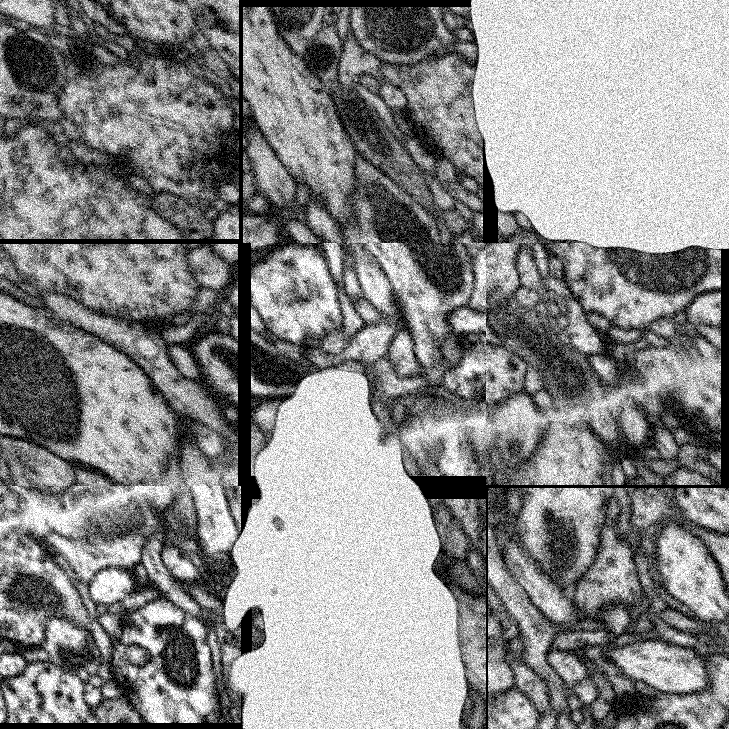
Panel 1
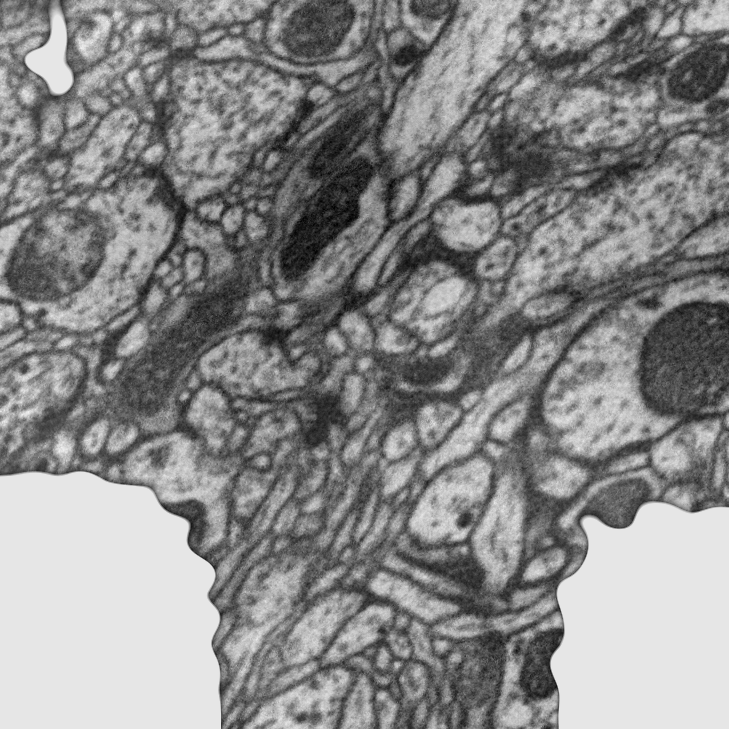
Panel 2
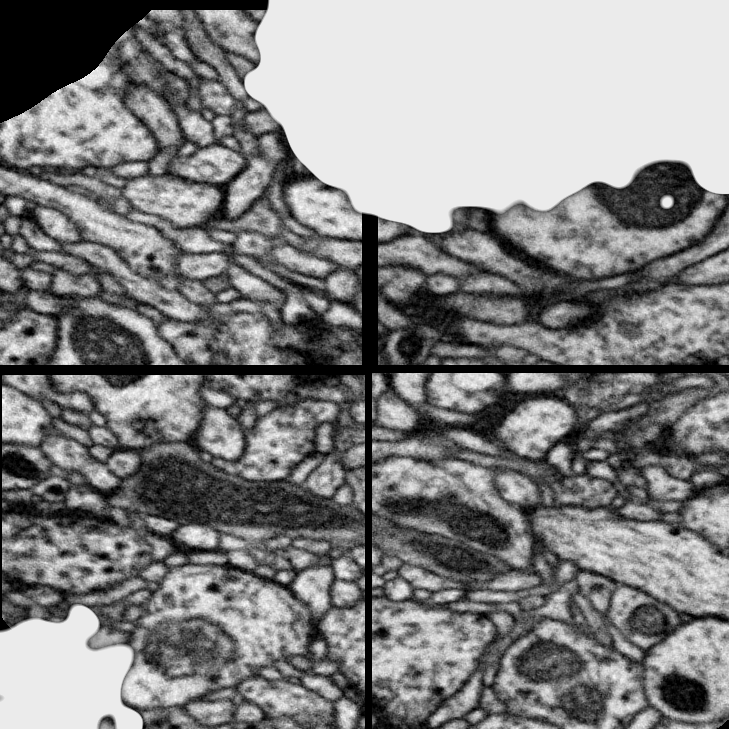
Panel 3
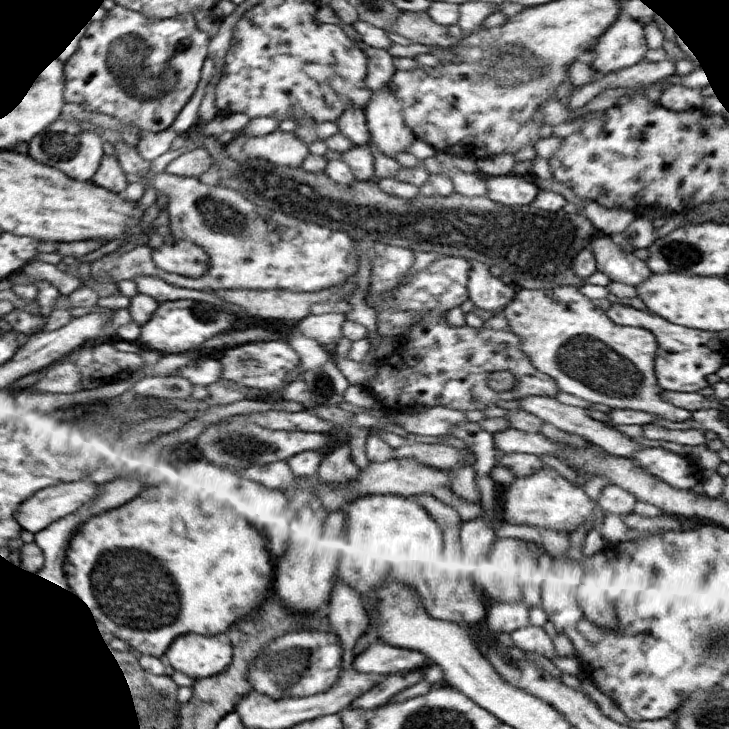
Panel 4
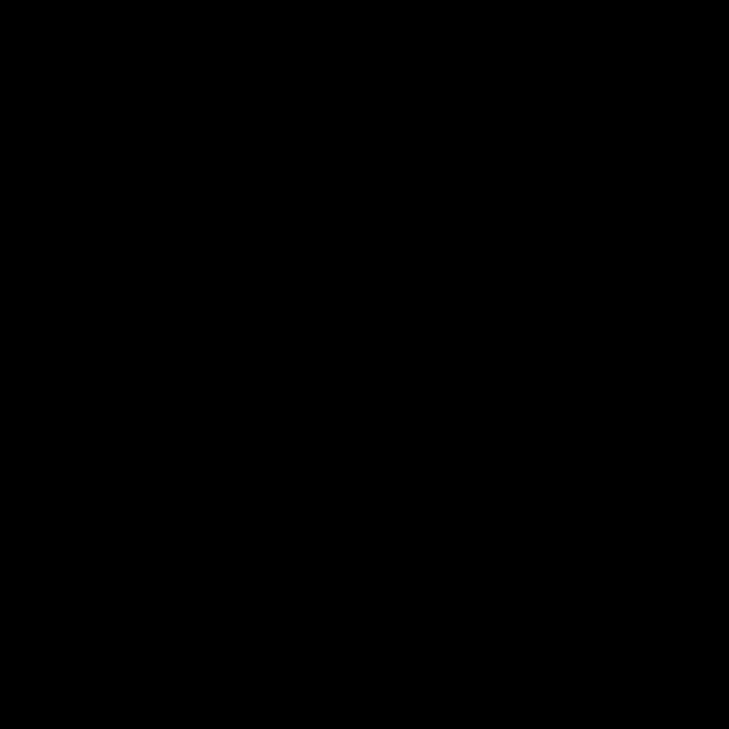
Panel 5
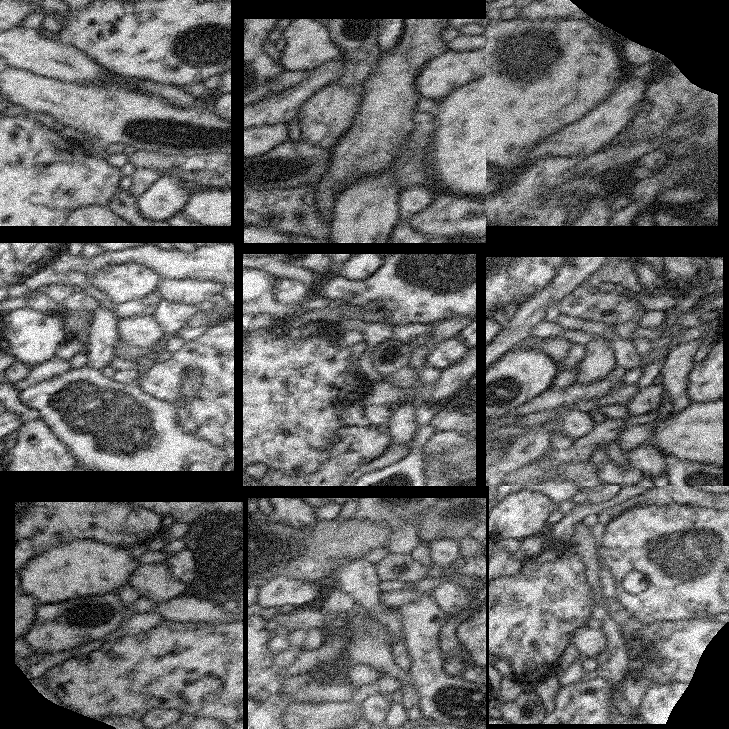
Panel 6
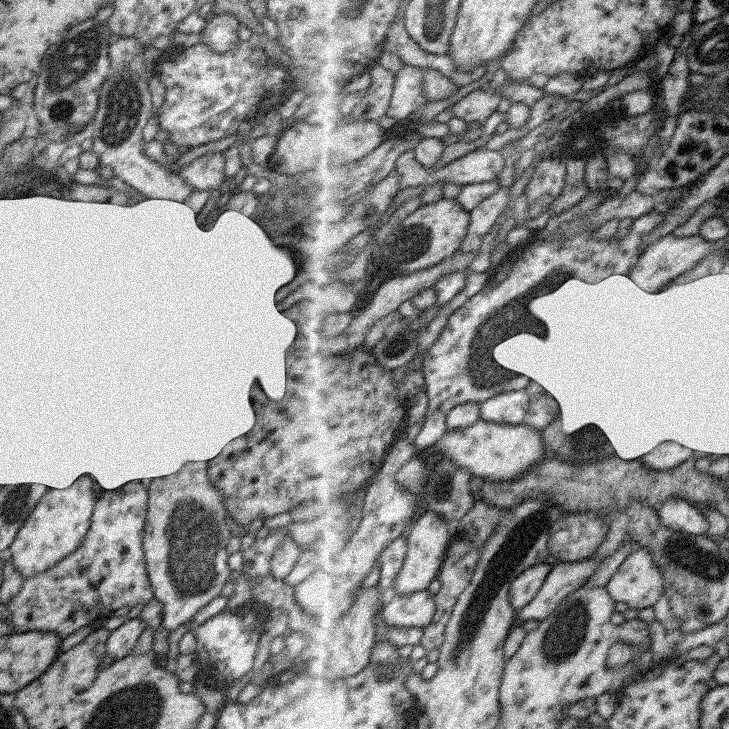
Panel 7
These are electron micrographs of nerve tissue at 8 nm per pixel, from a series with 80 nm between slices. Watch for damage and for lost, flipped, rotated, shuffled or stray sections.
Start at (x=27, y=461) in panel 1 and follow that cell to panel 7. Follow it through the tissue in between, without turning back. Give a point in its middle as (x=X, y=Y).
(x=668, y=449)

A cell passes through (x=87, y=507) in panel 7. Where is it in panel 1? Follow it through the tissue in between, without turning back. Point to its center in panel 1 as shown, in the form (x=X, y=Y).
(x=689, y=572)

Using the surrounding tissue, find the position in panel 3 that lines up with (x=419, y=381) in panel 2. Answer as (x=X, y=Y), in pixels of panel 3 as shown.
(x=411, y=330)

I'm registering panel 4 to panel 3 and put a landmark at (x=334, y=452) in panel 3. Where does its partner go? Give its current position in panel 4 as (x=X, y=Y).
(x=383, y=290)

